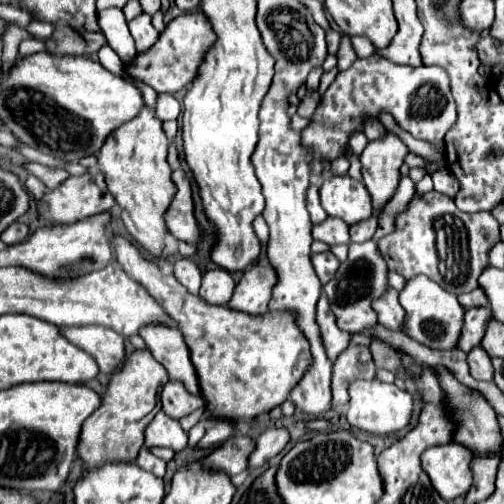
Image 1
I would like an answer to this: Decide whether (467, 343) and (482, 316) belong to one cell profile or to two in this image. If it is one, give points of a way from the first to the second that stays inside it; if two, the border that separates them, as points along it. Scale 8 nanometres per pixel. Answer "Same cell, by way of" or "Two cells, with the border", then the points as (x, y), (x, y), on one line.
Same cell, by way of (472, 338)

